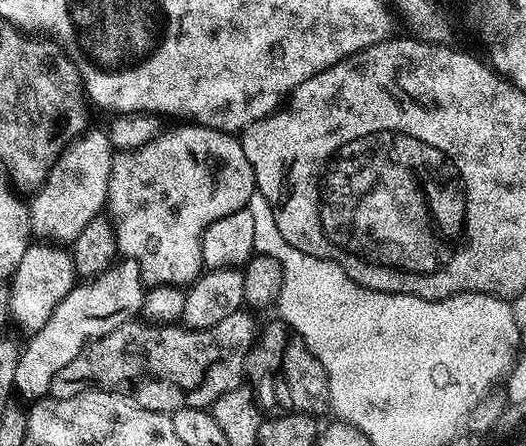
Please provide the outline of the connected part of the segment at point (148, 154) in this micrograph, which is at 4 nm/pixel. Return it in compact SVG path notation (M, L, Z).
M182 123L179 125L182 125L179 127L179 129L174 130L172 133L170 133L170 131L164 131L161 136L156 138L152 143L148 143L144 147L133 149L132 151L128 151L127 153L118 153L117 156L115 156L114 158L114 162L112 163L112 175L108 179L108 195L106 196L106 204L108 206L108 215L114 223L114 233L118 236L119 254L121 254L123 258L134 261L140 267L143 282L145 282L147 286L177 285L179 287L186 287L189 286L191 283L197 281L204 269L202 256L200 255L200 243L202 242L204 231L212 223L216 223L216 219L224 219L224 215L232 215L232 211L240 211L241 209L247 208L247 206L249 206L250 200L252 199L252 195L254 194L254 192L256 192L256 186L254 183L254 172L252 171L252 163L248 163L248 155L244 155L244 147L242 146L241 140L239 140L239 138L235 136L235 134L216 131L215 129L206 129L202 125L195 125L193 123Z

